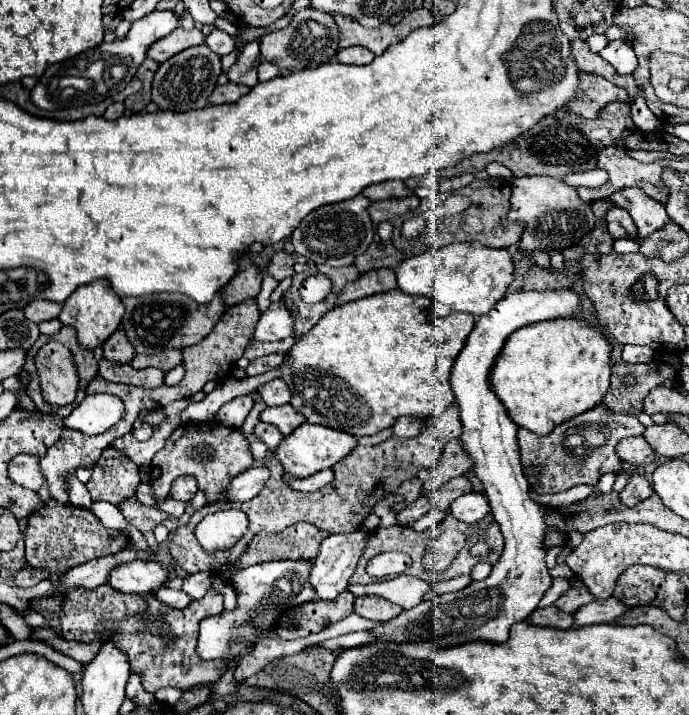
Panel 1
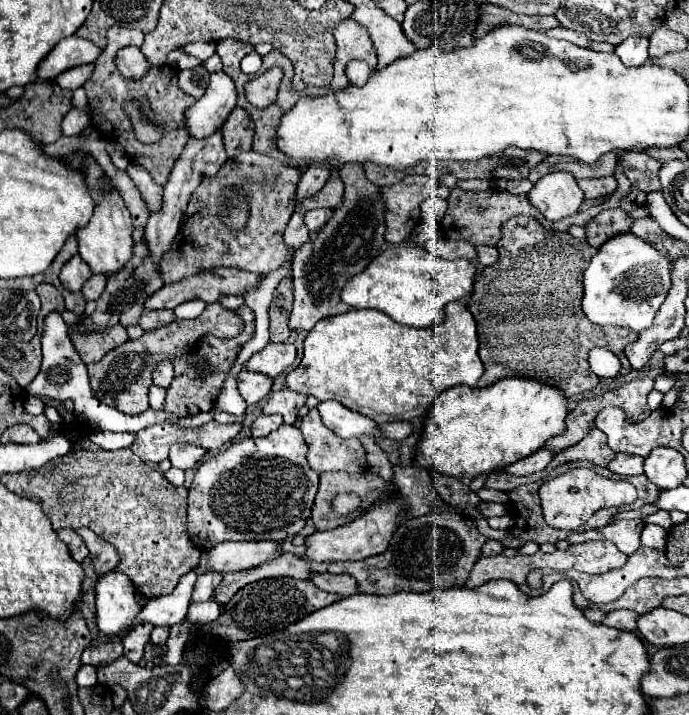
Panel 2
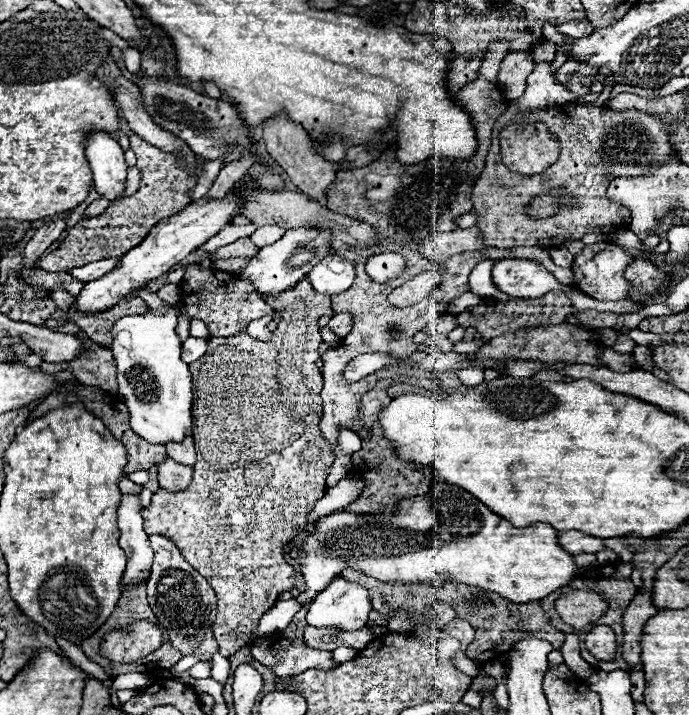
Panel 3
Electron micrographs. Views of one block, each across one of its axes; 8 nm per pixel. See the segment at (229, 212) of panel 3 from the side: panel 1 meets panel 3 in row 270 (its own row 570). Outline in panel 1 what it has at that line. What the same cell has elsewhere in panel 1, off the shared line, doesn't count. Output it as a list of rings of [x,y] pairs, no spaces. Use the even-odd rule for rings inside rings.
[[[134,560],[112,568],[108,584],[124,594],[148,594],[160,588],[168,578],[168,570],[158,562]]]

